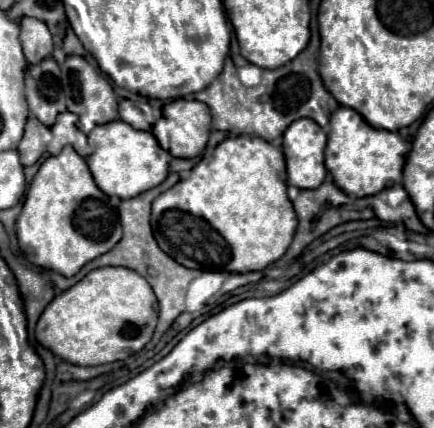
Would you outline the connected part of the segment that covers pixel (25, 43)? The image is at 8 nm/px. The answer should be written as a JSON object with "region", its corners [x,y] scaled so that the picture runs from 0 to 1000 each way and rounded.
{"region":[[[58,40],[46,49],[46,98],[67,150],[85,150],[122,121],[122,89],[104,51],[78,40]]]}

